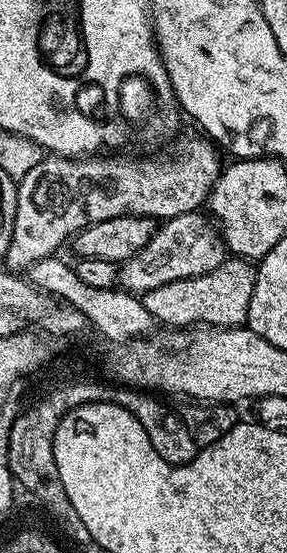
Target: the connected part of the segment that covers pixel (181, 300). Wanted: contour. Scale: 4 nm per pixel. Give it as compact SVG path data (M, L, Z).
M230 256L212 272L164 284L146 291L140 299L155 323L162 325L163 322L166 328L190 328L195 324L205 324L210 328L238 328L248 316L248 304L252 300L257 275L257 269L249 261Z

